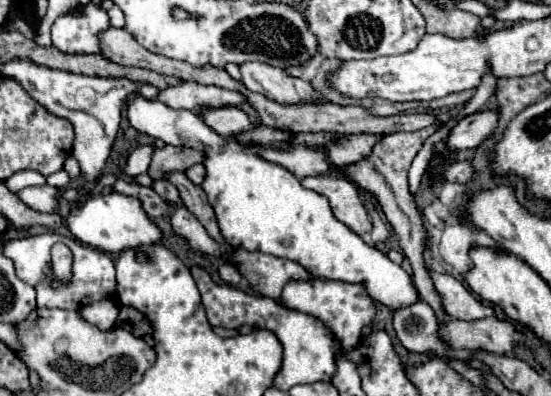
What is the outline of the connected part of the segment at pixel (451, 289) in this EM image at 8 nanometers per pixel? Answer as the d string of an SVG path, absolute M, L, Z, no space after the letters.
M424 250L424 258L426 258L426 268L430 272L430 278L434 282L436 292L440 294L442 300L442 310L456 320L478 320L478 318L488 318L494 314L494 310L490 306L484 306L480 300L476 300L470 290L456 280L450 274L440 274L430 266L430 256L428 250Z

